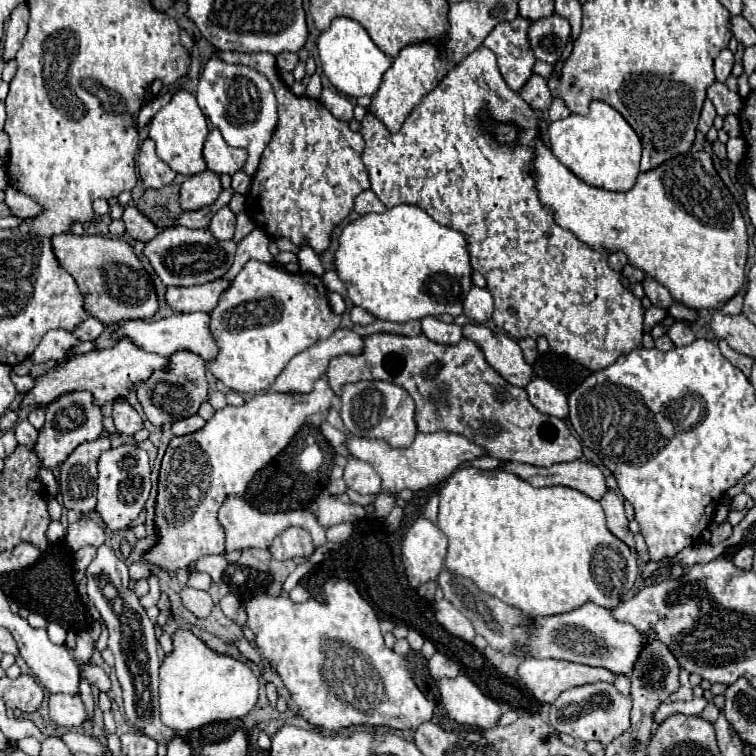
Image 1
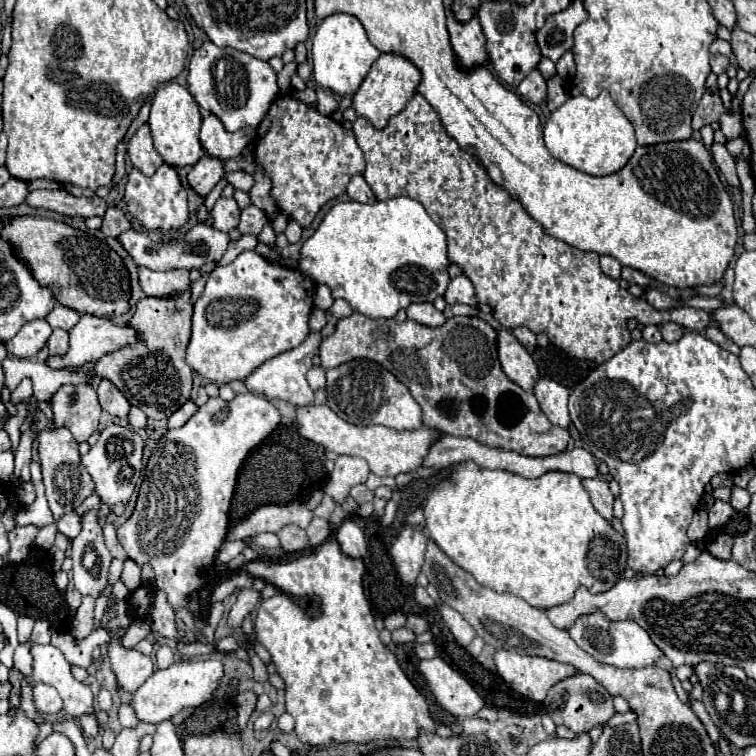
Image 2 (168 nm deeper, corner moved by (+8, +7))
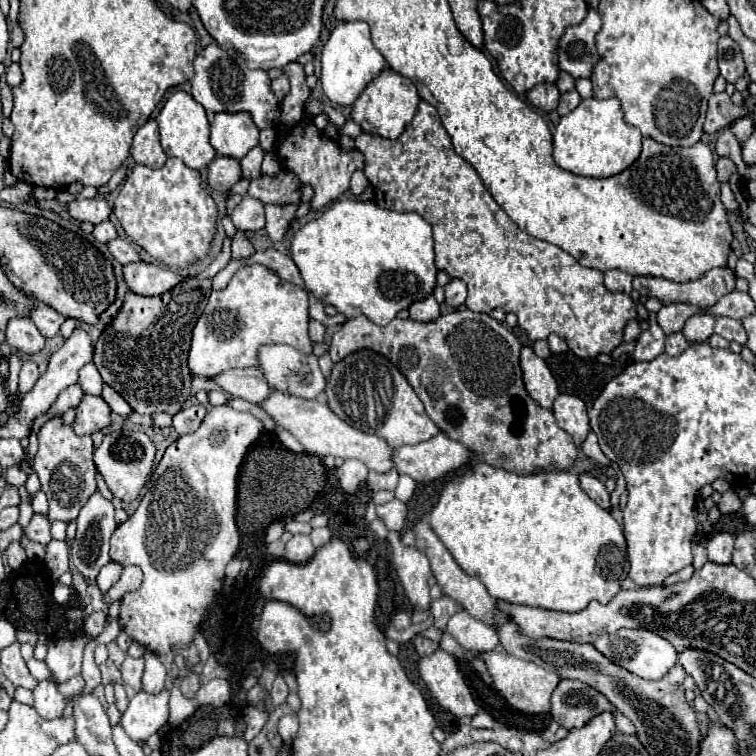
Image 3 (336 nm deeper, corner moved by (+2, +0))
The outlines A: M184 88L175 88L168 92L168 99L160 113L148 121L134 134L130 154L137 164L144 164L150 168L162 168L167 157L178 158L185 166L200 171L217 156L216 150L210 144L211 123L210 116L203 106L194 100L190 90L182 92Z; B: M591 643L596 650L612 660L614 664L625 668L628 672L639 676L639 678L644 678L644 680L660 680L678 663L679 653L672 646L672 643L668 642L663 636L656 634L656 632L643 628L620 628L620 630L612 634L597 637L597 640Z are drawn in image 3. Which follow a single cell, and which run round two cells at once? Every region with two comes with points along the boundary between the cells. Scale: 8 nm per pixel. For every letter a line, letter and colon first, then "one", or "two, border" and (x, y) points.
A: two, border (155, 118), (159, 142), (167, 156)
B: one

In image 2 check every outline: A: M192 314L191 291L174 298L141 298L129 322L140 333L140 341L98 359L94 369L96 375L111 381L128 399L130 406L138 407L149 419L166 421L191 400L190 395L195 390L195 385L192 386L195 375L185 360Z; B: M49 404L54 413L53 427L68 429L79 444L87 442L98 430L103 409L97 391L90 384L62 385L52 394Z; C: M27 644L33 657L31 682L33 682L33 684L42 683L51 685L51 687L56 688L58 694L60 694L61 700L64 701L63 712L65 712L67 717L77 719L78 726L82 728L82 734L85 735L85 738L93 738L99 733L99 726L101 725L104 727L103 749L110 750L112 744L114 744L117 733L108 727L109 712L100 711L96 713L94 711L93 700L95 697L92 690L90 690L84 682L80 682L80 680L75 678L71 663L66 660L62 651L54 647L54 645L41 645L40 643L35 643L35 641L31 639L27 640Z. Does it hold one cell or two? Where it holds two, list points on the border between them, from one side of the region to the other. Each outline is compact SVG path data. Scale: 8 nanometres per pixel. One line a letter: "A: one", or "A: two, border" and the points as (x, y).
A: one
B: one
C: two, border (77, 719), (83, 714), (90, 714), (99, 725)

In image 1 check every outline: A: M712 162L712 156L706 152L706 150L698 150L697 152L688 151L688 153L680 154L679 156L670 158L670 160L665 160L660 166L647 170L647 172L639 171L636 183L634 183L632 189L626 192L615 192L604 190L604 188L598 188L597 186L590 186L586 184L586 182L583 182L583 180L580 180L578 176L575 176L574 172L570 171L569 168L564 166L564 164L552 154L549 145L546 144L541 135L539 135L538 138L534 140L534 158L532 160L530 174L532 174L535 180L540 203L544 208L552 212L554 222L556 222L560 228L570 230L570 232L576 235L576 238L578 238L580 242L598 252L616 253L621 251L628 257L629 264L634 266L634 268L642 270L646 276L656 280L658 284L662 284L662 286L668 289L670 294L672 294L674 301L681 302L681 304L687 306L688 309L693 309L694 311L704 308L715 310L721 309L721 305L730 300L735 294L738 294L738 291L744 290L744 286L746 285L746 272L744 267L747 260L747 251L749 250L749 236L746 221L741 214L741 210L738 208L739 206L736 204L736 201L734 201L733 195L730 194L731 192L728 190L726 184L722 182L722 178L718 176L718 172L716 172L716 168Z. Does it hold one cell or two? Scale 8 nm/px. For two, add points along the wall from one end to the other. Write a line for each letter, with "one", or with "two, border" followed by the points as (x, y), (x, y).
A: one

